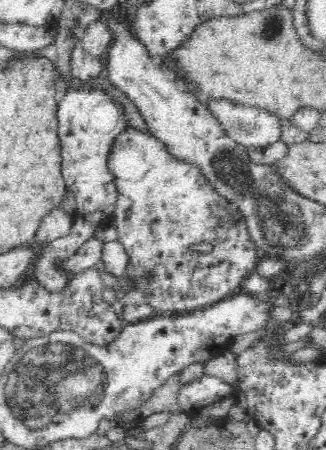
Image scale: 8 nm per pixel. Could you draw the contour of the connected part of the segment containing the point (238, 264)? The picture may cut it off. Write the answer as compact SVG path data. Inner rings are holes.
M136 128L128 129L119 136L108 158L119 192L114 214L117 241L127 256L122 276L128 282L126 302L135 306L148 306L154 316L186 314L218 303L231 295L243 291L244 280L259 270L262 254L252 248L228 248L224 244L250 244L247 233L238 236L228 230L234 226L226 216L229 203L220 198L201 177L199 170L169 157L153 136ZM208 246L208 250L200 250Z

